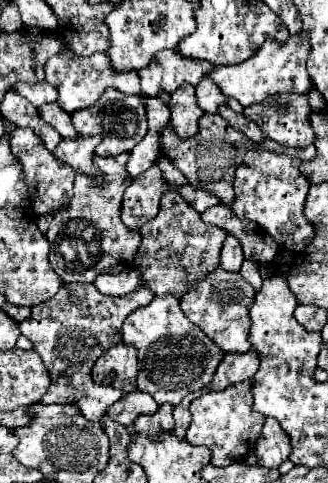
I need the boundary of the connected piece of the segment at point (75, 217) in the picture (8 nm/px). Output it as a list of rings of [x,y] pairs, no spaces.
[[[129,153],[117,157],[93,157],[97,169],[105,175],[101,187],[95,187],[93,177],[77,175],[73,199],[67,211],[59,211],[53,215],[39,217],[41,233],[51,241],[51,267],[63,279],[63,283],[93,283],[99,273],[121,273],[134,266],[137,247],[141,243],[141,235],[135,229],[129,229],[121,223],[121,199],[129,183],[133,181],[125,169],[129,161]]]

